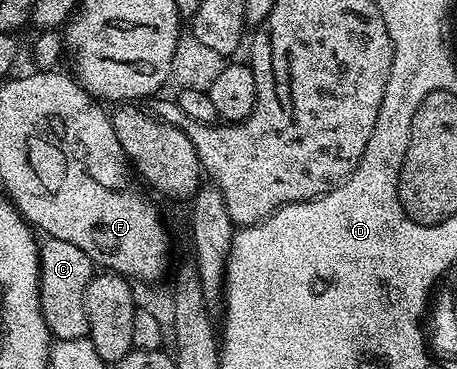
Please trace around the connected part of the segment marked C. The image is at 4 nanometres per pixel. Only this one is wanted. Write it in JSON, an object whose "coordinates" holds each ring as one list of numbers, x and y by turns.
{"coordinates":[[44,237,39,242,39,303,41,316,52,339,83,340,88,337,89,320,85,316,85,288,93,273,91,258,69,244,69,240]]}

